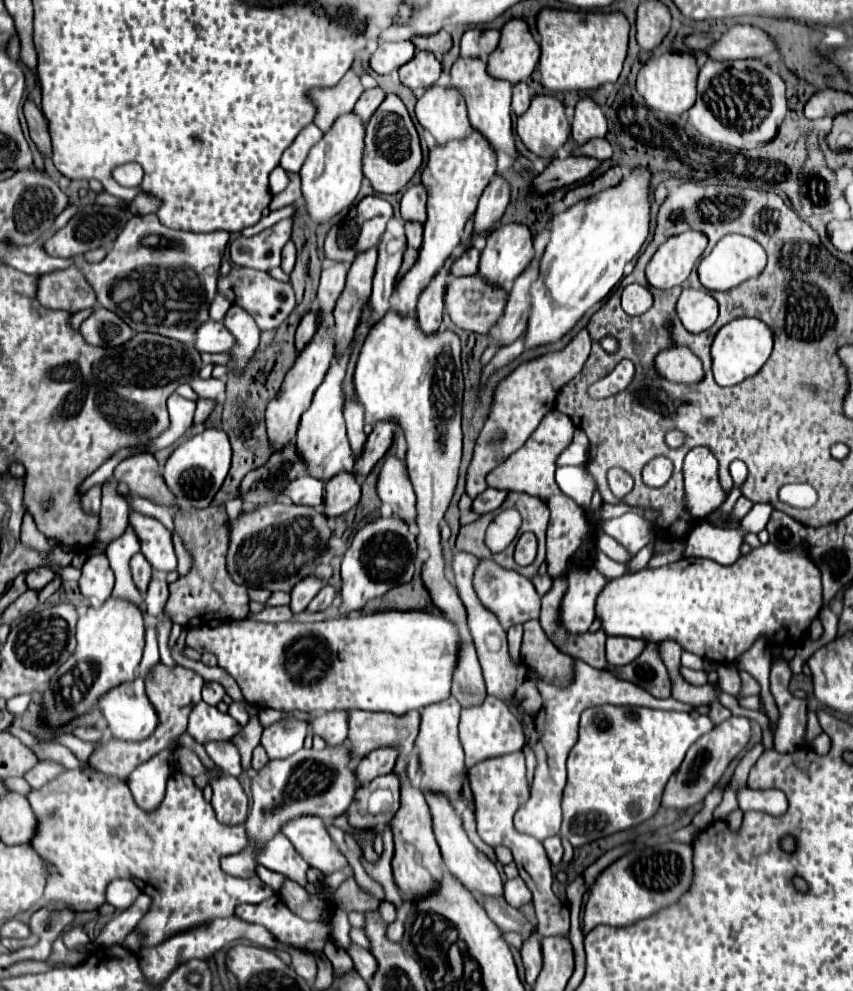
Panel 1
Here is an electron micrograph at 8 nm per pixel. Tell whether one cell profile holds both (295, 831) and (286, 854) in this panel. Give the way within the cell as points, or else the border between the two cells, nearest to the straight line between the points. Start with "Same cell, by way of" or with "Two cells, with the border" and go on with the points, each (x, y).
Two cells, with the border (281, 832), (292, 842), (292, 845), (294, 845), (294, 847), (298, 850), (298, 853), (300, 853), (300, 855), (306, 860), (306, 863), (311, 868)

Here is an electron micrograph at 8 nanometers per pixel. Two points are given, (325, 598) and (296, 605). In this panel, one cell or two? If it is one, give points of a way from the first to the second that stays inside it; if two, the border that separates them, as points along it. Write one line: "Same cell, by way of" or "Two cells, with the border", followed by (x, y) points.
Two cells, with the border (307, 610), (310, 601), (314, 599), (314, 597), (320, 592), (320, 589), (322, 589), (322, 587), (324, 587), (326, 583)

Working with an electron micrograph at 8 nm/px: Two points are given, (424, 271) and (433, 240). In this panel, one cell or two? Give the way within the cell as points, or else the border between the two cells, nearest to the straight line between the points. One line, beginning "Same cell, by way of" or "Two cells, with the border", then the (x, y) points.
Same cell, by way of (432, 256)

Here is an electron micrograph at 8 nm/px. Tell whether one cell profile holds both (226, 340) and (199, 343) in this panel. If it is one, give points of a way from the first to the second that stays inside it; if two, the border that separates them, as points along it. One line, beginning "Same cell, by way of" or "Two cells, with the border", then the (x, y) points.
Same cell, by way of (213, 345)

